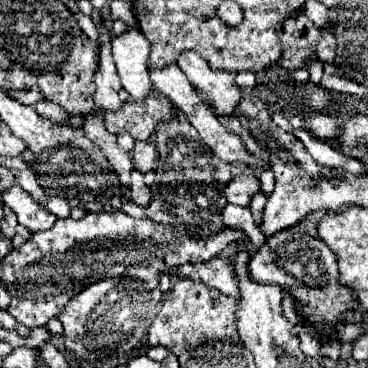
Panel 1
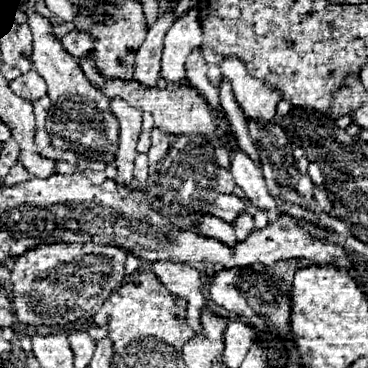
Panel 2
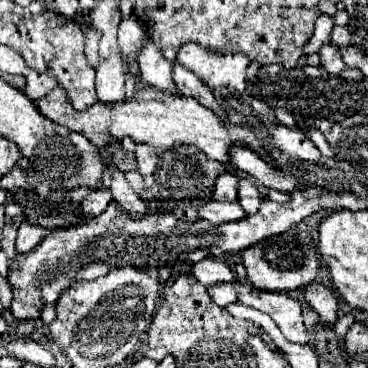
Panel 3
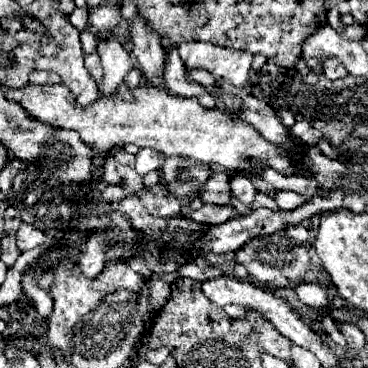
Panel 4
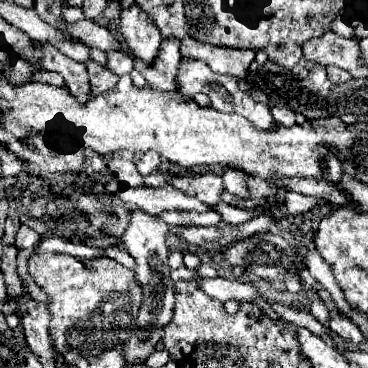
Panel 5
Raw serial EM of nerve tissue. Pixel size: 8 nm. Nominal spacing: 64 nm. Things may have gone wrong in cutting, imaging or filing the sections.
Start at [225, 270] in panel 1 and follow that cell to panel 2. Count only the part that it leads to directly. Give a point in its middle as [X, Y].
[184, 282]

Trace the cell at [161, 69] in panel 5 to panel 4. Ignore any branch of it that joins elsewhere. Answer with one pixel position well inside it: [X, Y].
[175, 80]

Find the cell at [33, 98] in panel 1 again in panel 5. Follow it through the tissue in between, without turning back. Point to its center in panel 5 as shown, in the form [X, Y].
[48, 78]

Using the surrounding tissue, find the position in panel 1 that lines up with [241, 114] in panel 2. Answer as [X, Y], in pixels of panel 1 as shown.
[212, 98]

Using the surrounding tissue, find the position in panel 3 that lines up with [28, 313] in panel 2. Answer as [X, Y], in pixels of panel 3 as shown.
[84, 360]

